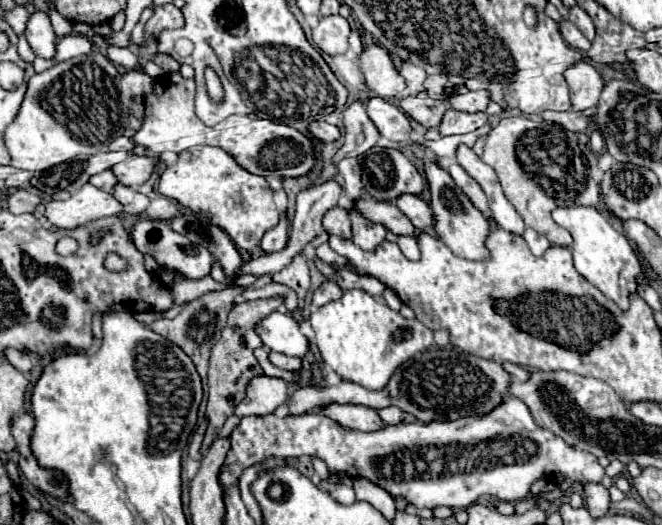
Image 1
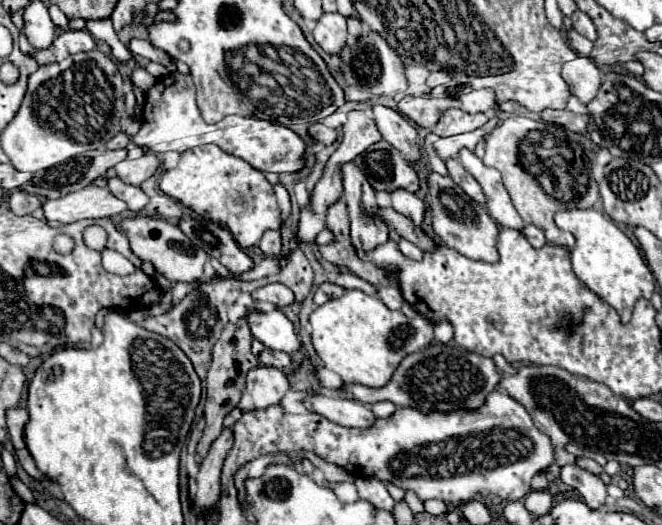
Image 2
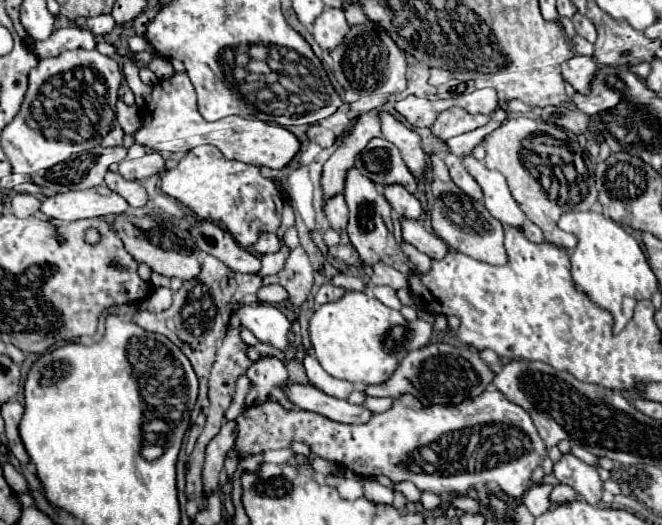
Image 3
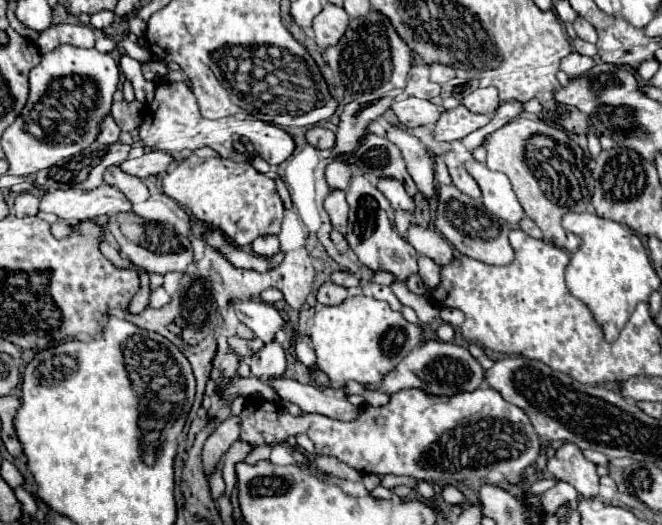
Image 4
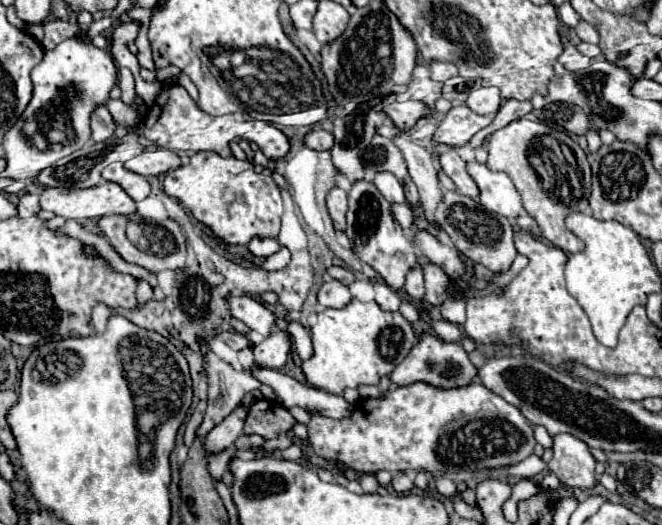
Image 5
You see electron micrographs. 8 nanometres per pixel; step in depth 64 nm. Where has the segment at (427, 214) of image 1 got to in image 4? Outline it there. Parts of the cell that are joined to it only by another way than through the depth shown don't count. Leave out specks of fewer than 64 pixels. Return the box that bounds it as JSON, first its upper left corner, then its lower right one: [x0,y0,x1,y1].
[378,180,414,214]

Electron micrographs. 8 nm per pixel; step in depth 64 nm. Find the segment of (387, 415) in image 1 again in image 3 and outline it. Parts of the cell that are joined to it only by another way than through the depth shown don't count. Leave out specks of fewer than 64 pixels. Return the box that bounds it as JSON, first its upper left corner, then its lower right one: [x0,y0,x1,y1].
[366,398,392,412]

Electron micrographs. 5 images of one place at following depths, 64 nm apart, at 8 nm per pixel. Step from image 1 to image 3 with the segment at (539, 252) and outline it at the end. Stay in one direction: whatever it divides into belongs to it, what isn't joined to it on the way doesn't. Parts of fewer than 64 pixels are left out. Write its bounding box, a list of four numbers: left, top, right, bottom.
[522,220,544,244]

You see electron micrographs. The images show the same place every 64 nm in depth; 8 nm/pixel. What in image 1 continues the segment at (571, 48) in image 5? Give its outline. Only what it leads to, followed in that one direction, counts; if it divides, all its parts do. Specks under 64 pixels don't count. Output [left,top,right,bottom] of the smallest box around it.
[564,62,604,112]

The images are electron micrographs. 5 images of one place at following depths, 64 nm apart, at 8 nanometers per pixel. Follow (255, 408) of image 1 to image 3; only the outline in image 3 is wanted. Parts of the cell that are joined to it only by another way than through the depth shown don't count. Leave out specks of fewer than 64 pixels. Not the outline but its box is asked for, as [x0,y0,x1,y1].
[244,356,288,406]

